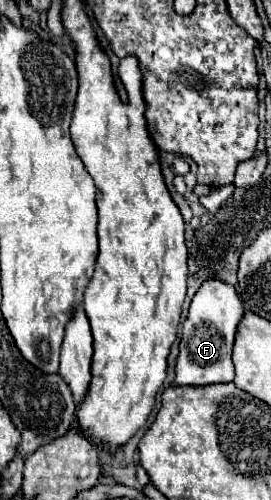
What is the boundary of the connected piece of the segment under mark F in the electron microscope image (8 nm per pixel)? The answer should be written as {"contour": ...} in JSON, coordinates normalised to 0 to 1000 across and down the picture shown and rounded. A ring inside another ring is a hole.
{"contour":[[[775,554],[708,594],[694,634],[672,650],[664,706],[649,718],[649,770],[782,770],[863,758],[856,690],[878,650],[900,634],[900,610],[863,570],[834,570],[804,554]]]}

